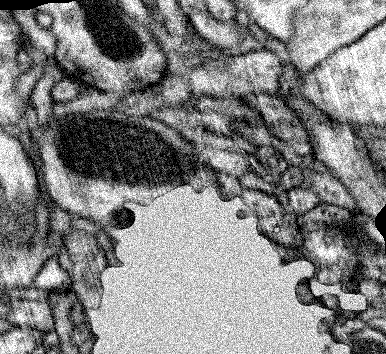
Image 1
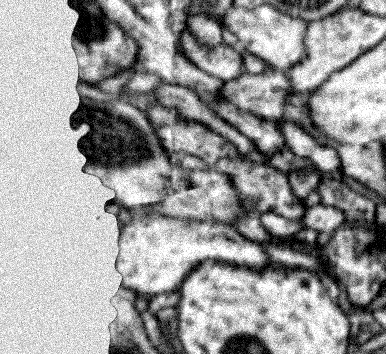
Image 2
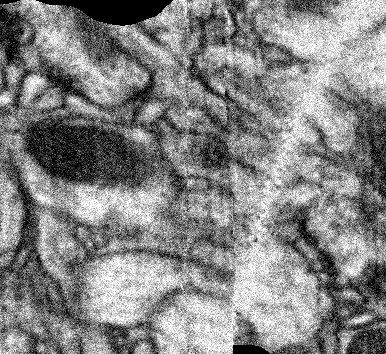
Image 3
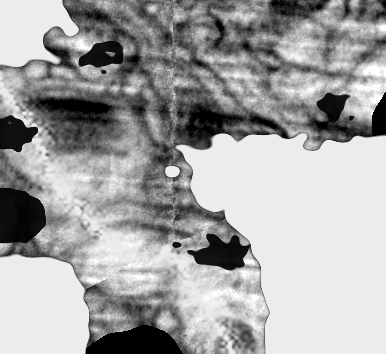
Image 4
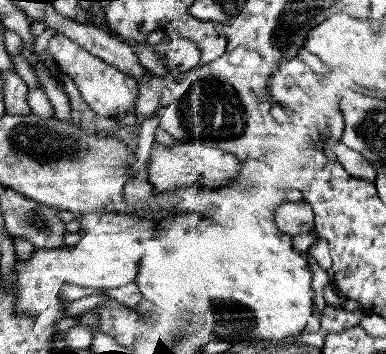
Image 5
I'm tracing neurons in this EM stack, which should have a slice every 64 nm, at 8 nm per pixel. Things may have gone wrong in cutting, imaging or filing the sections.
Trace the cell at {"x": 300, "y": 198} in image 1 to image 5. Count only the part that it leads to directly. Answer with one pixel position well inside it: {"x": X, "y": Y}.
{"x": 296, "y": 217}

